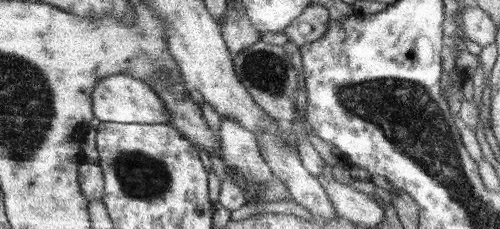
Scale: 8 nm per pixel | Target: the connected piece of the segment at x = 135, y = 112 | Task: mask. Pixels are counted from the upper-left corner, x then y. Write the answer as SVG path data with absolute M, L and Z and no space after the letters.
M114 74L98 80L92 90L92 100L95 118L100 122L170 125L171 114L155 89L150 84L128 74Z

